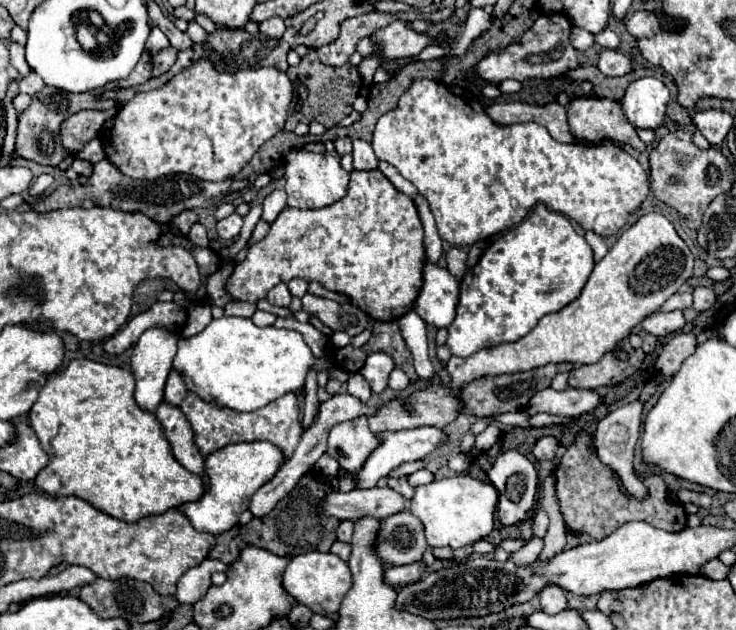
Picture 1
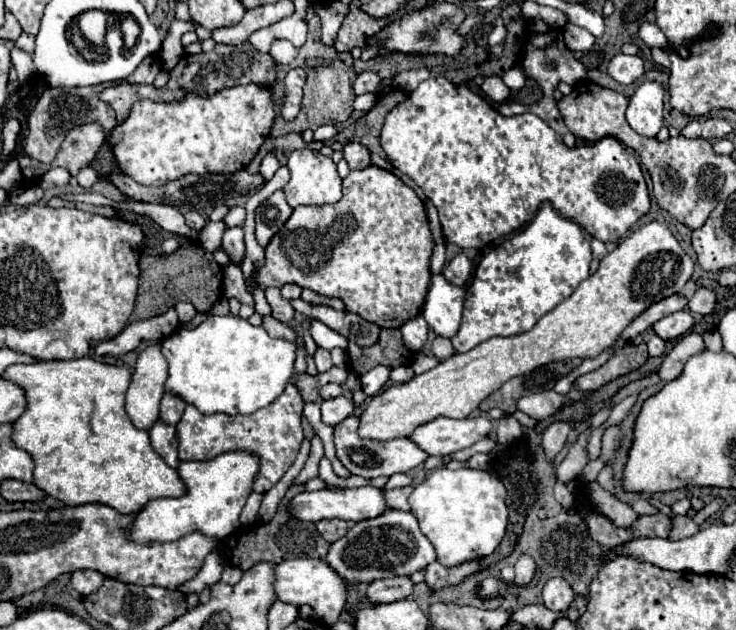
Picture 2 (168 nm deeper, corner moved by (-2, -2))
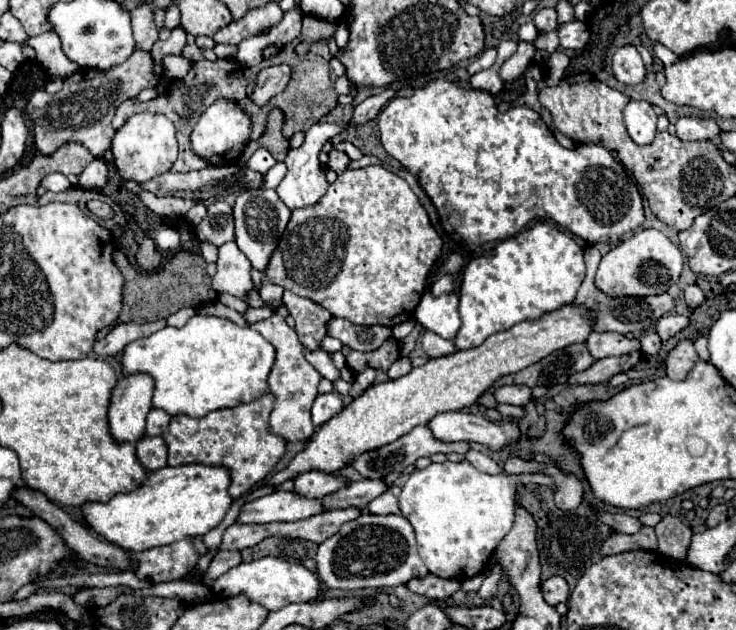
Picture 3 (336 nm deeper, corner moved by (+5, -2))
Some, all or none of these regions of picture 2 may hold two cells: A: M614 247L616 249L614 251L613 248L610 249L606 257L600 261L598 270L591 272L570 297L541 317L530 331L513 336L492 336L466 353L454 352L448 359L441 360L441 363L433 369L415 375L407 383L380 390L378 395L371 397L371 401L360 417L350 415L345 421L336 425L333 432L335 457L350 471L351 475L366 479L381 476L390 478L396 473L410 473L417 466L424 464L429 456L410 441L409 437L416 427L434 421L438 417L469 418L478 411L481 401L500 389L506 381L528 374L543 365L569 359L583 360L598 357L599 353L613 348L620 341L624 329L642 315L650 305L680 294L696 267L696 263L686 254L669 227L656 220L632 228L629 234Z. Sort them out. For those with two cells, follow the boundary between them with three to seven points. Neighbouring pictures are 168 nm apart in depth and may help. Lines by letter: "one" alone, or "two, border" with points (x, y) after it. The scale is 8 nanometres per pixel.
A: two, border (360, 417), (357, 433), (364, 438), (408, 438)

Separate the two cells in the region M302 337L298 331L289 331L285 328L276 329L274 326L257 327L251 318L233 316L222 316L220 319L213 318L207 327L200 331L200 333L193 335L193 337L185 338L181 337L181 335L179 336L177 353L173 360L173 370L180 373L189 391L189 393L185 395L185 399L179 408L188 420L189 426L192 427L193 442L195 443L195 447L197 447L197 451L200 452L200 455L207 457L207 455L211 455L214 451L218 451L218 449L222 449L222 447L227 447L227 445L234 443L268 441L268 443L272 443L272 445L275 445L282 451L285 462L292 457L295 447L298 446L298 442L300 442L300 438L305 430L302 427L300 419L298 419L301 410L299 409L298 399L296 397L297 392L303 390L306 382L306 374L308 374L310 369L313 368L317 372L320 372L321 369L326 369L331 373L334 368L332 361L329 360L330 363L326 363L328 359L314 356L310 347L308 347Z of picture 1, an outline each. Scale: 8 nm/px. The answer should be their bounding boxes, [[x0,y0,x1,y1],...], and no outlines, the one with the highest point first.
[[173,316,333,412],[179,391,304,461]]

